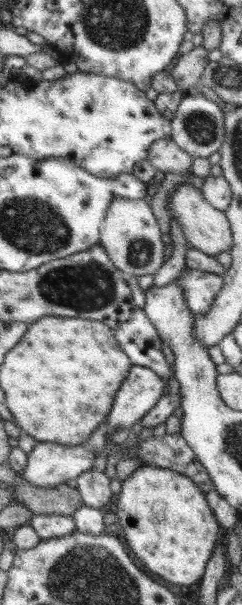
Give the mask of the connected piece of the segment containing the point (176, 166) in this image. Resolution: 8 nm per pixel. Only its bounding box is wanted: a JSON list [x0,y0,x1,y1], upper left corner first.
[148,138,192,174]

